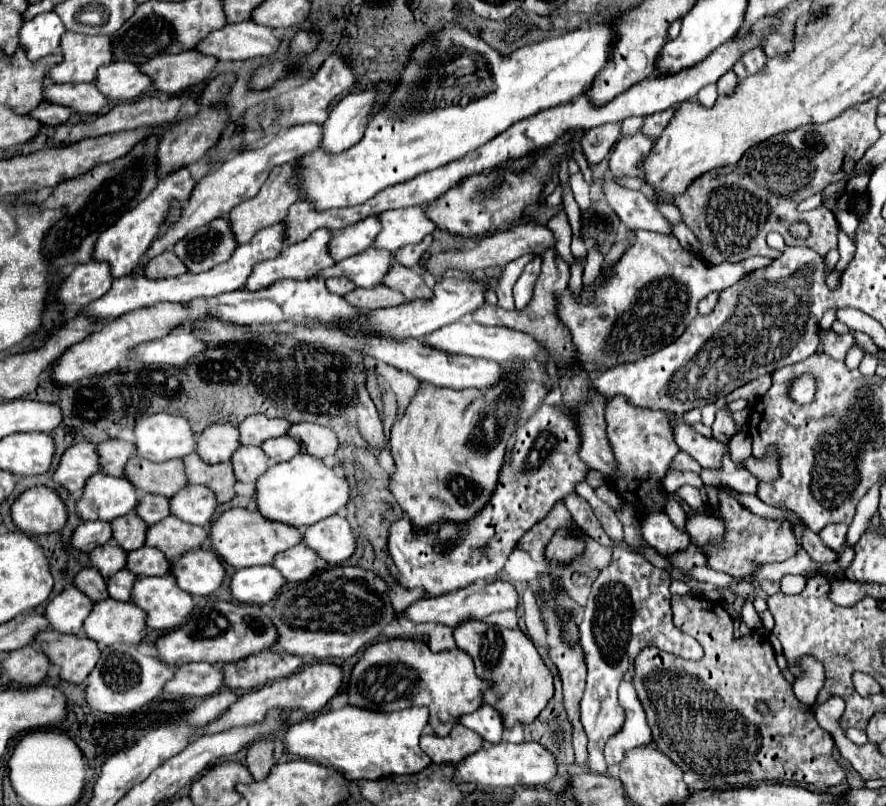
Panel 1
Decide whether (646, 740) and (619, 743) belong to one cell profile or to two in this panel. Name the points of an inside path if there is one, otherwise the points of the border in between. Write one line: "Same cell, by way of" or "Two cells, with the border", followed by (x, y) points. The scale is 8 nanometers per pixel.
Same cell, by way of (639, 735)

